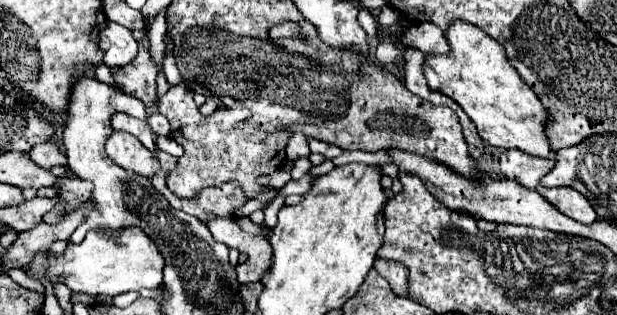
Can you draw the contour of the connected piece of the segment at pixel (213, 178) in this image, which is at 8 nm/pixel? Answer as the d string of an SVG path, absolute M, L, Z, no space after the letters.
M183 80L167 94L159 98L159 114L163 114L171 124L171 136L185 148L185 154L179 158L177 168L169 172L167 186L179 198L193 198L203 188L219 186L227 180L239 180L245 194L255 198L267 188L257 184L257 176L271 174L277 166L285 164L285 146L289 142L289 132L261 132L257 128L243 130L239 128L239 119L247 119L250 112L244 106L229 108L221 105L213 114L203 116L193 102L193 90Z

